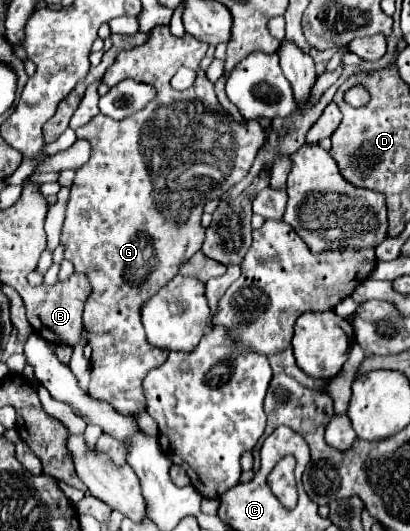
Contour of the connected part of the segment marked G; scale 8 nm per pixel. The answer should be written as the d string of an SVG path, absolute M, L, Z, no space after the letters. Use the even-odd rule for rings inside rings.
M155 26L149 42L131 50L123 50L102 79L110 88L126 78L151 84L157 92L155 98L143 110L125 120L95 116L89 124L75 130L77 138L83 138L91 144L91 158L75 172L67 216L61 230L61 242L67 246L65 258L71 260L75 270L83 272L93 286L93 294L89 296L83 312L87 344L93 348L89 396L109 402L119 414L131 418L145 410L143 378L151 368L161 366L169 356L169 350L151 346L147 342L141 324L141 306L145 300L155 296L161 286L165 286L179 272L179 266L201 248L205 240L205 228L201 226L205 202L221 198L221 194L247 176L257 150L265 140L265 130L259 126L259 122L245 120L245 124L239 124L219 104L215 86L199 68L205 52L207 46L195 40L191 34L175 38L169 32L169 26ZM181 66L197 72L195 84L183 92L171 88L171 78Z

